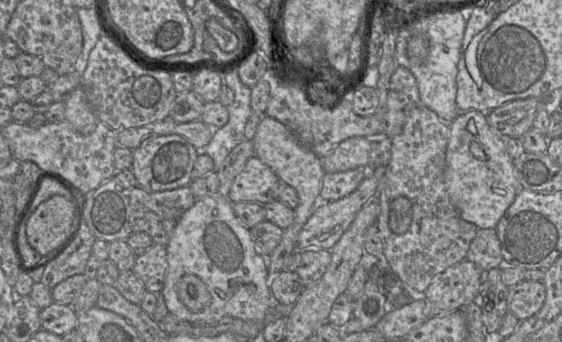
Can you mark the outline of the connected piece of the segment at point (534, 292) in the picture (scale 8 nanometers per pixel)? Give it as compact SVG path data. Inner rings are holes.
M521 281L508 287L508 312L524 320L538 312L545 301L546 291L542 281Z

